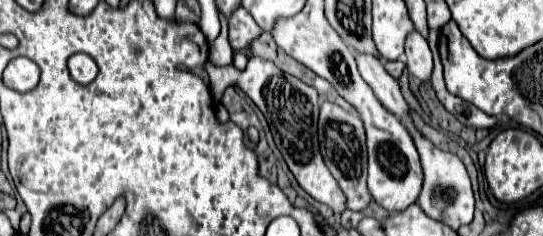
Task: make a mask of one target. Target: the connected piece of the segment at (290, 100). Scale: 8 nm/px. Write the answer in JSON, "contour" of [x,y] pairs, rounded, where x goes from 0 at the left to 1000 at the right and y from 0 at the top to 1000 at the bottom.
{"contour":[[[462,237],[451,297],[436,297],[429,271],[413,284],[390,275],[385,258],[378,267],[378,292],[385,322],[385,360],[392,373],[392,398],[407,398],[418,364],[440,364],[484,475],[492,500],[506,610],[517,636],[532,720],[547,754],[551,788],[573,822],[584,856],[602,864],[617,898],[639,890],[639,839],[624,805],[621,763],[606,737],[591,644],[587,644],[587,593],[584,593],[584,500],[587,500],[587,424],[584,381],[562,347],[554,347],[543,322],[532,322],[517,305],[499,254]]]}

